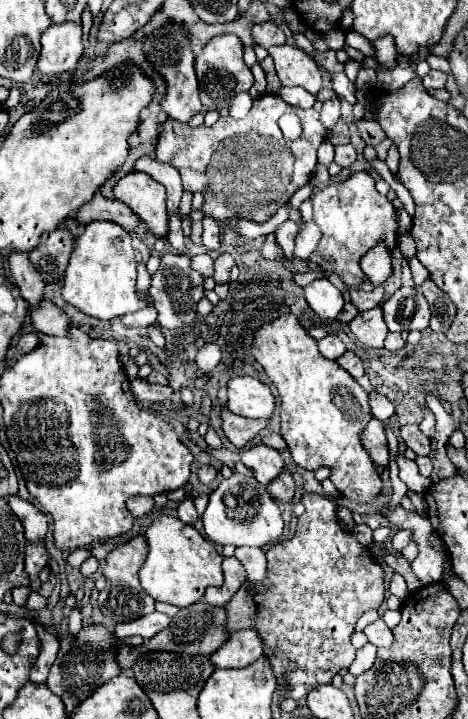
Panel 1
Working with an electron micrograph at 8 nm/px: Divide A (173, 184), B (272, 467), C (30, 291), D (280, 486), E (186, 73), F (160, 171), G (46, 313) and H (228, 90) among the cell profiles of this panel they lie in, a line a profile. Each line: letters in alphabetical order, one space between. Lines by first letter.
A F
B
C
D
E
G
H

